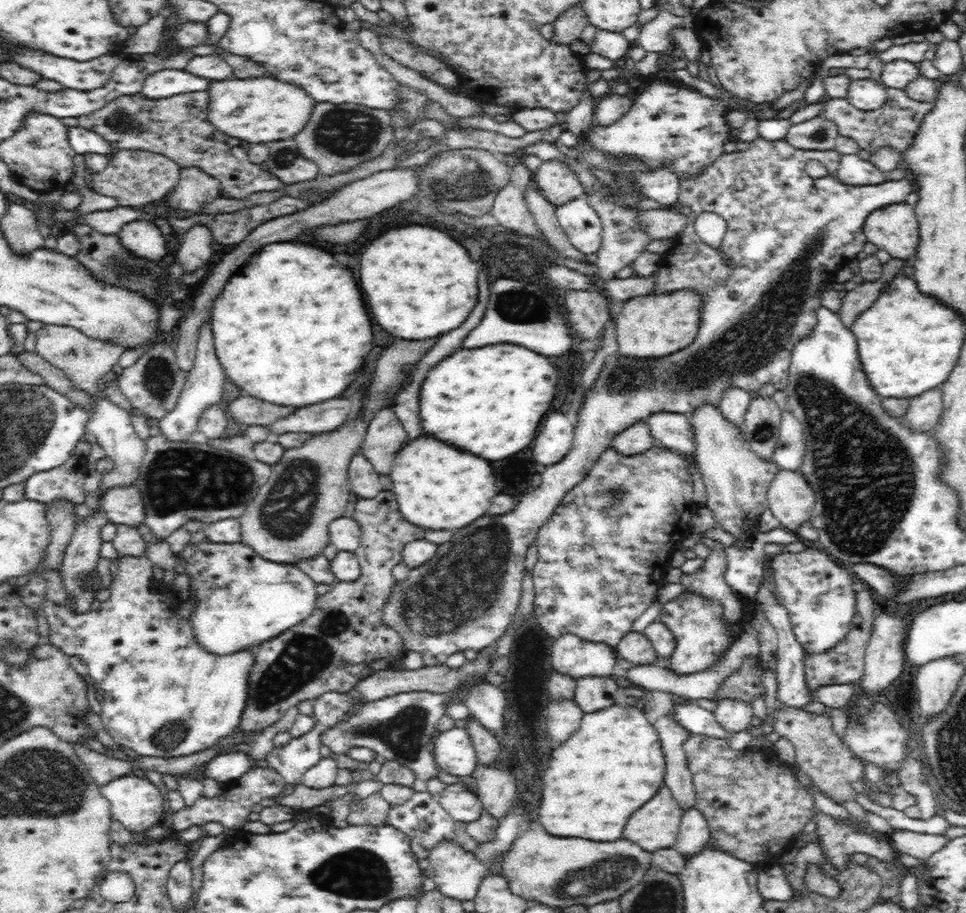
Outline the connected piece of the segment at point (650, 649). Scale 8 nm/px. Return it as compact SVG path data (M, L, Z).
M630 630L624 634L624 638L616 646L618 656L627 663L642 666L653 663L657 658L655 648L642 632Z

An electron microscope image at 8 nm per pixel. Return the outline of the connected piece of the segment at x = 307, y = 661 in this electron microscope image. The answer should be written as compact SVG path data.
M382 490L371 499L358 498L355 503L356 506L354 508L353 520L356 521L361 528L361 541L356 550L354 550L354 553L358 557L361 566L360 576L353 581L338 580L336 584L330 587L330 590L317 598L315 609L308 618L305 618L302 622L299 622L295 627L288 629L286 632L282 632L281 635L268 639L265 643L260 643L254 650L255 662L252 664L250 672L248 672L248 700L246 700L243 716L238 728L238 731L243 732L243 734L263 733L264 730L270 728L270 726L274 725L276 721L280 720L280 718L284 716L284 713L290 707L295 706L299 700L312 700L318 698L321 694L326 692L347 693L356 683L368 678L370 675L373 675L378 671L395 668L396 664L404 657L405 650L403 648L403 640L399 635L399 632L396 632L394 628L390 628L387 624L383 624L383 606L387 601L387 598L390 596L392 587L395 586L396 580L392 569L396 566L396 564L402 561L404 546L412 541L424 539L425 530L417 527L416 525L412 525L412 523L408 523L408 520L405 520L404 516L401 516L398 508L398 502L396 502L396 497L394 496L393 491Z

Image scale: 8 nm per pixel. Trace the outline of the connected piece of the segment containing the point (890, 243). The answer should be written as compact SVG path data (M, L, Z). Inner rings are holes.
M904 202L879 208L868 214L863 233L879 250L909 262L917 254L920 240L915 207Z

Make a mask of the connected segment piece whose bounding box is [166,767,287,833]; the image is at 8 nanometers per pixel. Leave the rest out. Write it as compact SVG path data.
M250 768L238 781L232 782L227 794L217 798L200 796L195 804L185 807L177 812L172 812L167 817L167 825L179 833L194 824L204 826L209 822L219 822L225 828L240 829L246 824L247 816L259 808L259 802L264 799L280 797L287 783L283 776L272 768Z

